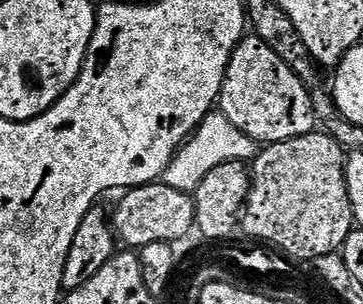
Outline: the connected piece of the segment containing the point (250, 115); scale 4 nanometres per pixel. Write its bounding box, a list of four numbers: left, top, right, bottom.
[220,34,318,145]

